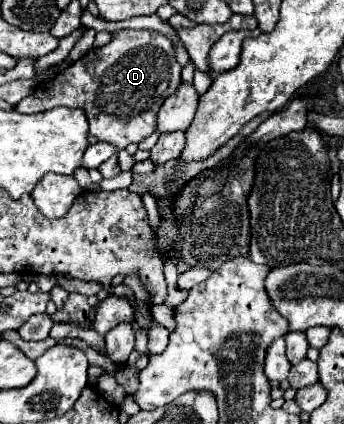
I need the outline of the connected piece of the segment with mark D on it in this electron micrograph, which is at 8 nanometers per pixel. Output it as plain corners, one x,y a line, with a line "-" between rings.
120,30
112,42
90,50
54,80
40,82
16,110
36,114
58,106
82,108
90,122
90,134
116,148
140,142
156,130
156,114
162,102
180,86
182,66
176,60
172,40
154,30

